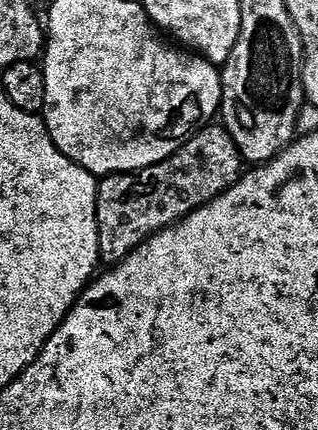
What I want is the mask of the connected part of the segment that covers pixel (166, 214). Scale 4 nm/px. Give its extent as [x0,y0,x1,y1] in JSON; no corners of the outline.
[97,127,241,267]

